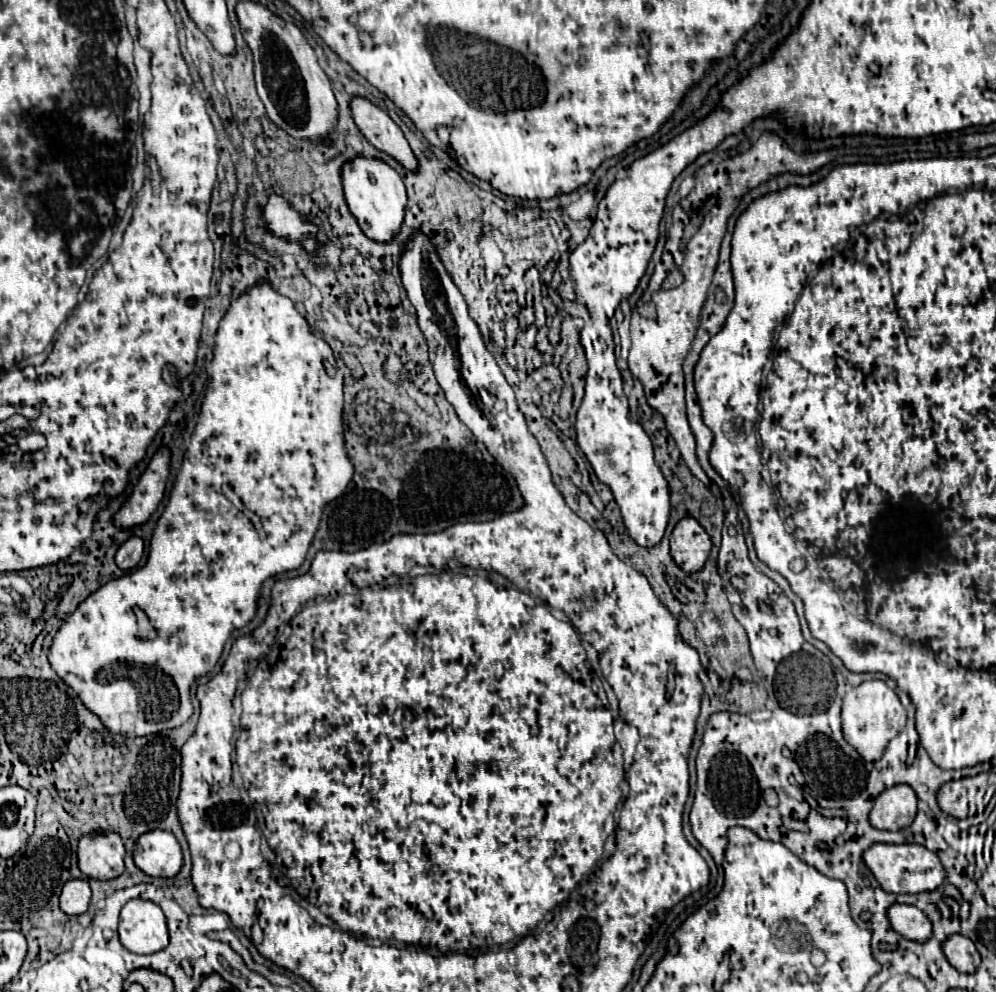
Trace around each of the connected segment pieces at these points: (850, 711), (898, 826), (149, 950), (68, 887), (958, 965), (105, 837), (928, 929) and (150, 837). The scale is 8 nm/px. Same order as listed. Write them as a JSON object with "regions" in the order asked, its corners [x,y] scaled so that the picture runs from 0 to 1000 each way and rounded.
{"regions":[[[[873,685],[865,688],[861,694],[853,696],[847,702],[845,710],[845,736],[847,746],[857,752],[857,756],[867,766],[884,766],[892,748],[904,740],[910,732],[910,714],[904,710],[904,704],[896,694],[890,692],[886,685]]],[[[900,790],[888,796],[873,819],[873,831],[884,837],[908,837],[918,829],[920,800],[912,790]]],[[[131,907],[120,919],[120,950],[135,962],[155,962],[169,954],[163,915],[151,907]]],[[[68,887],[60,901],[60,915],[70,923],[84,921],[90,911],[90,901],[92,897],[86,887]]],[[[956,942],[946,950],[946,958],[952,966],[952,970],[962,978],[976,982],[984,972],[984,962],[978,954],[978,950],[966,942]]],[[[90,839],[80,845],[78,873],[88,885],[110,887],[124,879],[127,855],[116,839]]],[[[896,911],[892,915],[894,933],[912,948],[928,950],[936,944],[936,931],[926,917],[914,911]]],[[[151,837],[139,845],[135,869],[149,883],[173,885],[183,875],[183,857],[173,839]]]]}

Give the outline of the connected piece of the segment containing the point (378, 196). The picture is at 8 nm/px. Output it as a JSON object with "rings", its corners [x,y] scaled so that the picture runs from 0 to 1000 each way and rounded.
{"rings":[[[355,157],[343,167],[343,188],[349,210],[369,240],[388,244],[402,232],[408,208],[408,190],[402,175],[394,167],[380,159]]]}

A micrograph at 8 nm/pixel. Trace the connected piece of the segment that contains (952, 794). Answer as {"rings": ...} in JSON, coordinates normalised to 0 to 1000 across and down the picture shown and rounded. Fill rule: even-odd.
{"rings":[[[968,786],[950,788],[942,796],[942,810],[946,819],[958,825],[970,825],[972,815],[974,815],[974,800],[972,800],[972,794],[968,792]]]}

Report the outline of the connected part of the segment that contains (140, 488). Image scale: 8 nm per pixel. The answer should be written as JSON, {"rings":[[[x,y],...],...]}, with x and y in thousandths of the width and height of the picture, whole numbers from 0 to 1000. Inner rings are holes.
{"rings":[[[161,452],[157,460],[151,464],[147,476],[141,480],[141,486],[135,492],[133,500],[116,518],[114,524],[118,530],[133,532],[145,528],[151,522],[151,518],[159,512],[169,484],[169,466],[171,466],[171,456],[167,452]]]}

